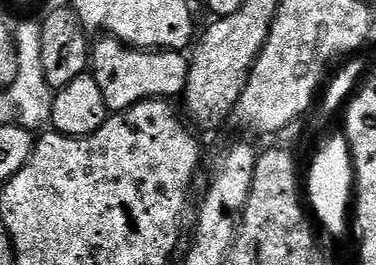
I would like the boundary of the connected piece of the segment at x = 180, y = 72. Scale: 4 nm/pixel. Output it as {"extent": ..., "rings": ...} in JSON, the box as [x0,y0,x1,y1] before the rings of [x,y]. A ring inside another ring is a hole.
{"extent":[89,37,189,113],"rings":[[[99,37],[91,49],[89,74],[101,88],[101,97],[105,97],[108,112],[118,113],[146,99],[171,101],[182,96],[189,77],[189,59],[181,51],[128,47],[119,39]]]}

